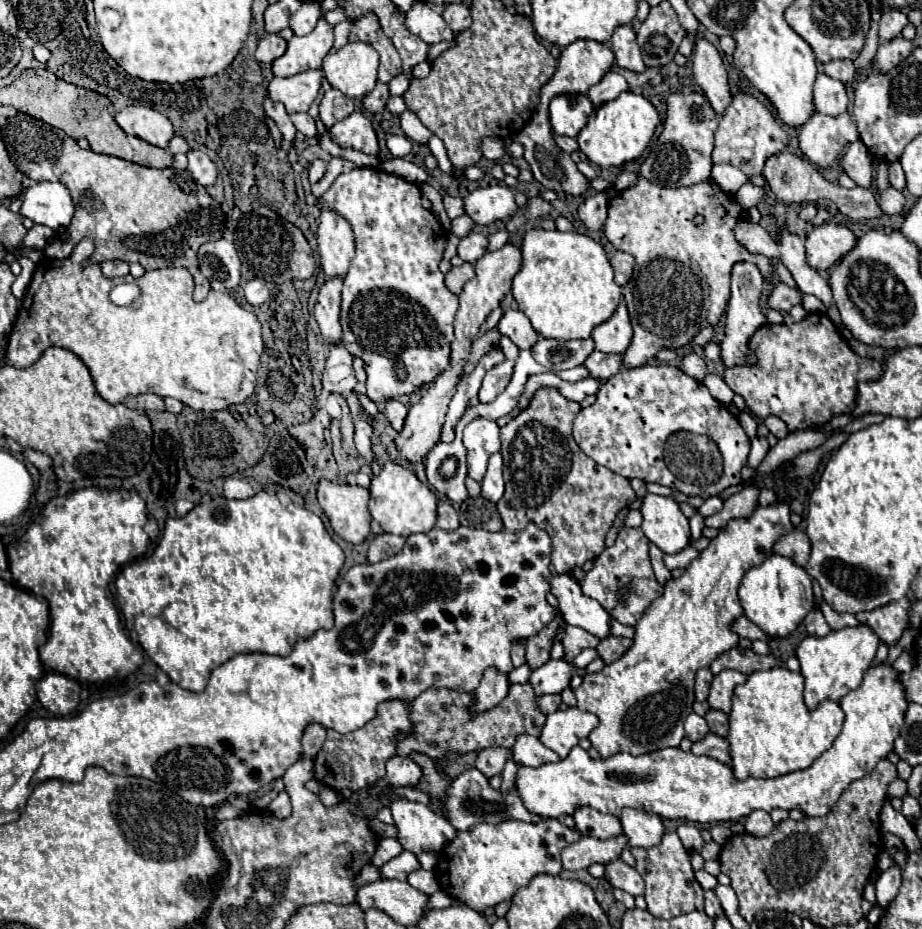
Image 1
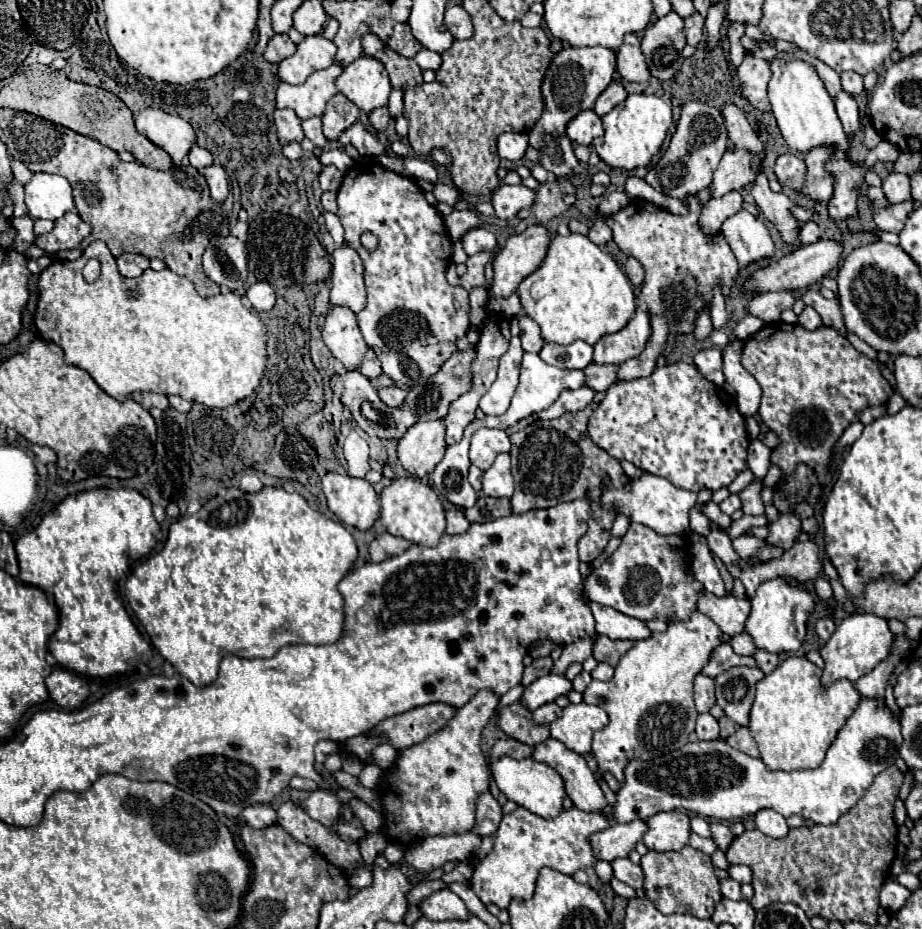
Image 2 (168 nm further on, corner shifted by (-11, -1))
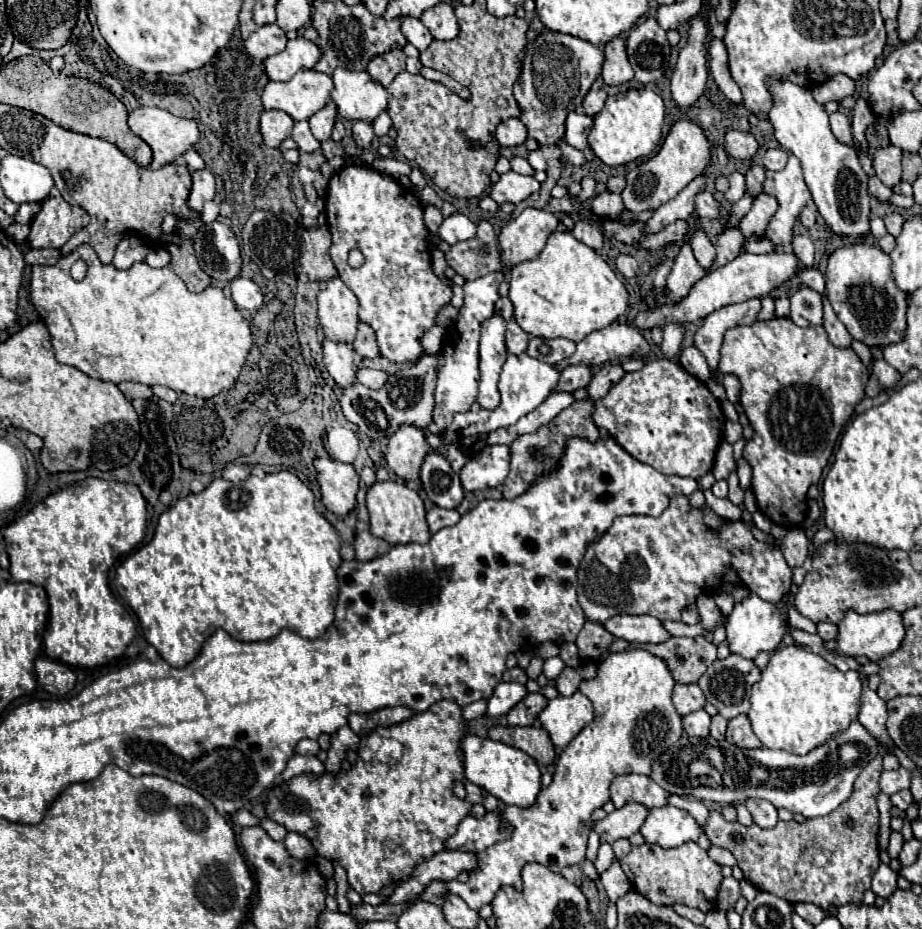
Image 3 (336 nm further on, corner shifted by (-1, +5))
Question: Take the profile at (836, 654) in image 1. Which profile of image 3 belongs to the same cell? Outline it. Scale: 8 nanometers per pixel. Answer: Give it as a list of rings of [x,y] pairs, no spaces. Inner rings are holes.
[[[848,610],[846,616],[838,622],[838,638],[836,638],[836,656],[866,656],[870,660],[880,660],[888,654],[892,654],[904,638],[904,626],[902,626],[902,616],[900,612],[894,610],[884,610],[878,614],[858,614],[854,610]]]

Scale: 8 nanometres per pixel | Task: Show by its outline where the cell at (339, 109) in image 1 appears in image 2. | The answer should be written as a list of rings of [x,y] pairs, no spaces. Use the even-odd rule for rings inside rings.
[[[336,94],[322,114],[322,130],[328,140],[338,140],[340,134],[358,120],[360,110],[344,94]]]

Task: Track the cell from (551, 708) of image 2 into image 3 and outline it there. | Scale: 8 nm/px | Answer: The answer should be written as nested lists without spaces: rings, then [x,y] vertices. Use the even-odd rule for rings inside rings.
[[[542,692],[528,694],[522,702],[518,702],[508,714],[508,724],[512,726],[532,726],[538,718],[538,714],[548,706],[548,698]]]

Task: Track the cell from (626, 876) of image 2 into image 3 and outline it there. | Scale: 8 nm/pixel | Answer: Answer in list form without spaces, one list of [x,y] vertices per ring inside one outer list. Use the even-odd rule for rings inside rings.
[[[600,844],[598,858],[596,858],[596,862],[594,862],[596,870],[598,870],[598,872],[608,870],[608,868],[612,866],[612,862],[614,862],[614,860],[616,860],[616,856],[614,856],[614,852],[612,852],[612,846],[610,846],[610,844]]]

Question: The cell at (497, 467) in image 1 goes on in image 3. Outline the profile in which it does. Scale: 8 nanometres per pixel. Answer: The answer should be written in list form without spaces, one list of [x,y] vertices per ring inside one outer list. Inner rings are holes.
[[[486,446],[462,470],[460,480],[464,490],[486,490],[504,484],[510,468],[508,446]]]

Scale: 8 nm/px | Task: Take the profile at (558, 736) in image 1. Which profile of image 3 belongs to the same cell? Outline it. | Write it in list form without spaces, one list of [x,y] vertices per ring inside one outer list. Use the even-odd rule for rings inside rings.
[[[576,692],[574,696],[558,696],[548,702],[546,710],[538,716],[542,728],[548,732],[552,744],[558,750],[564,750],[570,740],[594,718],[594,708],[592,702]]]

